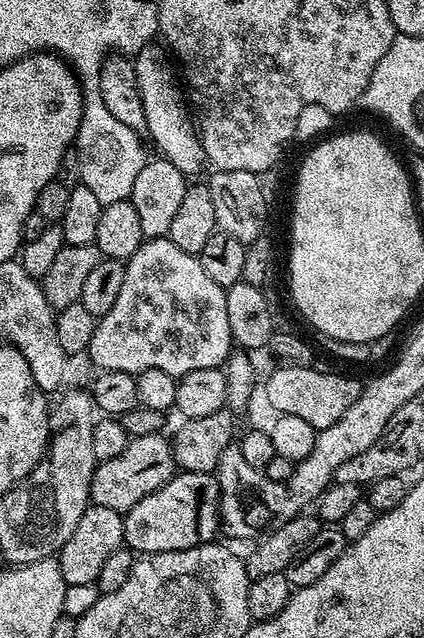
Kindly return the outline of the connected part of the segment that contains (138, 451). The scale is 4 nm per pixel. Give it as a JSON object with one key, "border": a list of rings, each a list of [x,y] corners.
{"border":[[[163,432],[132,436],[128,439],[125,450],[117,454],[117,458],[98,461],[95,473],[92,474],[90,503],[125,514],[133,510],[133,506],[137,506],[141,498],[153,494],[153,490],[161,490],[165,482],[169,482],[177,475],[171,440],[165,437]]]}

